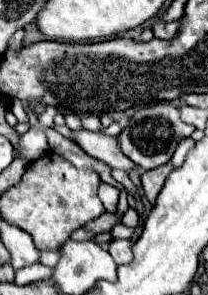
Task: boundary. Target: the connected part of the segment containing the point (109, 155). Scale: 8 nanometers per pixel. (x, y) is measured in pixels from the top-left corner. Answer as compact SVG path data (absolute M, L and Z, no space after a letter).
M78 131L74 133L76 137L76 143L94 159L100 159L104 161L108 167L112 169L122 169L122 171L130 171L134 169L136 165L120 151L118 147L118 139L116 137L106 137L104 133L96 131Z

